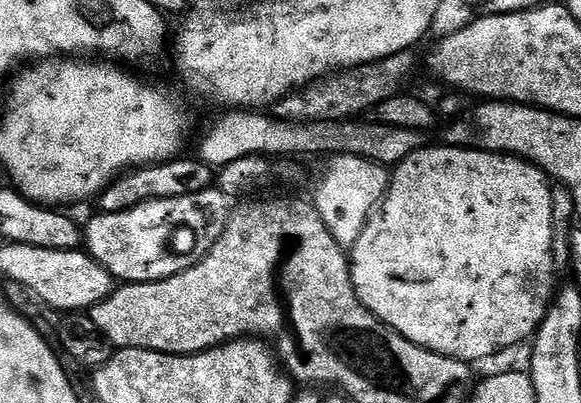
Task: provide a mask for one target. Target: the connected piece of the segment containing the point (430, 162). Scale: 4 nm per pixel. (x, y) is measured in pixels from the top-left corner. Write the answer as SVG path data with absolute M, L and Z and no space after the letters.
M425 146L411 152L401 164L395 165L388 181L388 190L384 199L376 205L376 211L366 222L362 234L356 244L350 248L350 267L352 281L356 287L358 298L388 328L393 328L410 342L428 348L443 356L453 356L456 360L473 362L484 360L503 348L512 348L515 344L531 341L536 329L544 321L554 299L556 273L553 270L552 254L552 200L553 185L549 177L541 172L535 164L526 160L498 152L482 152L475 148L454 148Z

